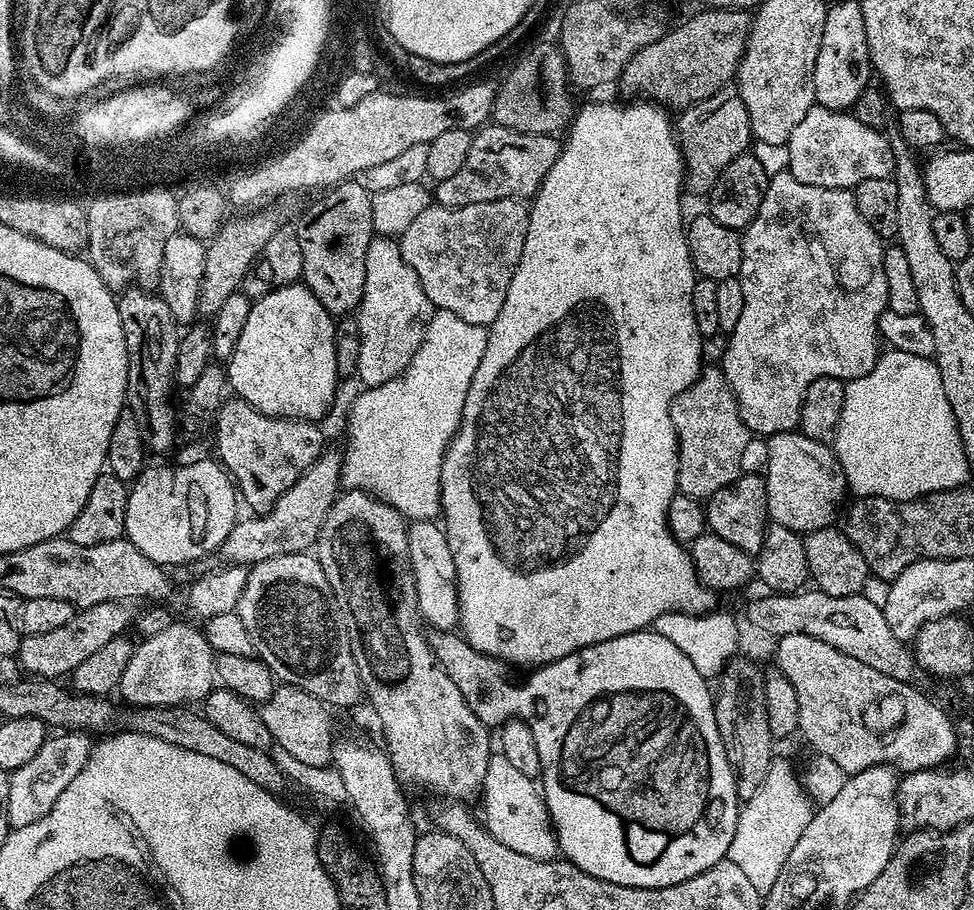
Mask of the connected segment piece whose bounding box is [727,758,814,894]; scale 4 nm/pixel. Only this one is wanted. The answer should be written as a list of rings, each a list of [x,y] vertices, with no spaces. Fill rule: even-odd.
[[[780,758],[773,759],[766,774],[766,782],[758,790],[758,794],[743,801],[736,833],[727,855],[727,859],[732,860],[734,866],[739,866],[746,878],[750,878],[754,890],[767,894],[774,886],[786,858],[790,858],[790,850],[794,850],[794,842],[802,838],[802,830],[806,830],[813,811],[813,801],[808,799],[797,769],[795,772]]]

